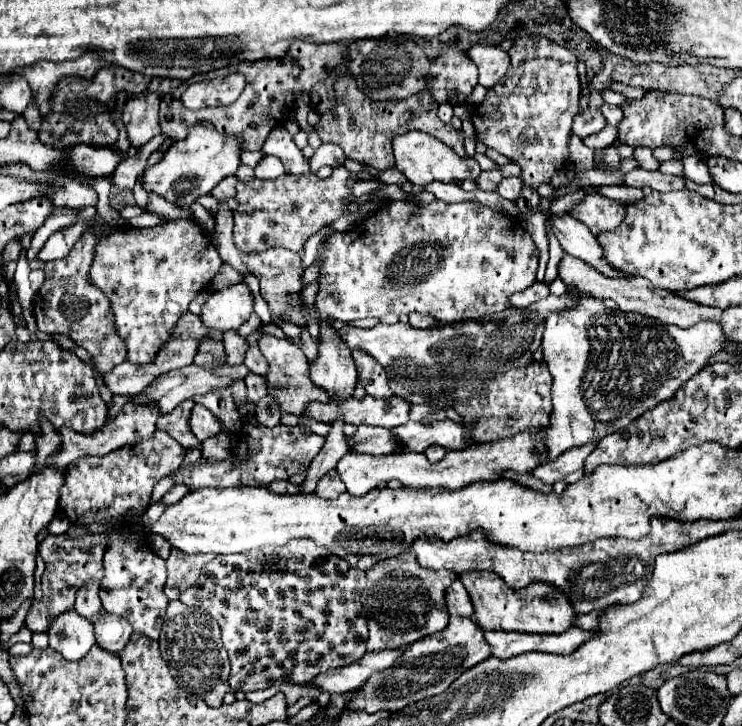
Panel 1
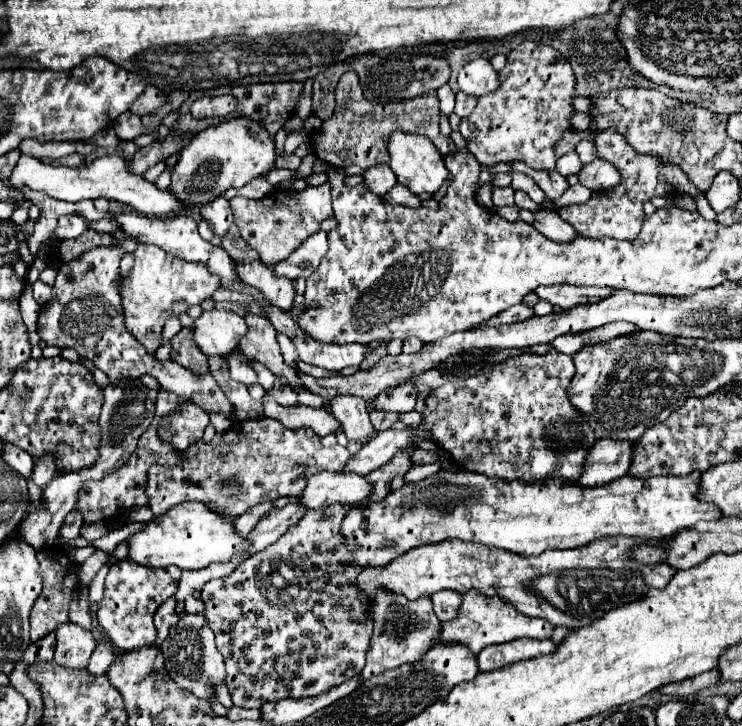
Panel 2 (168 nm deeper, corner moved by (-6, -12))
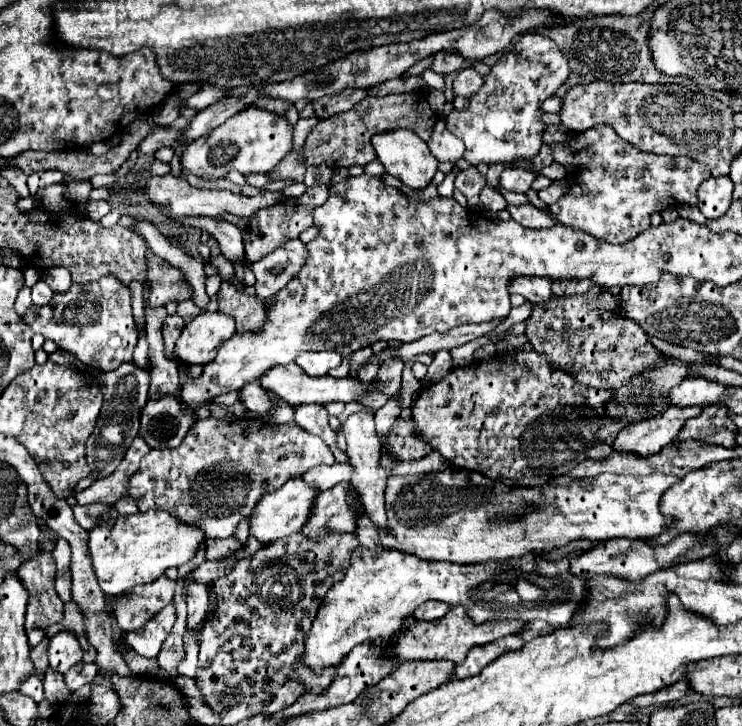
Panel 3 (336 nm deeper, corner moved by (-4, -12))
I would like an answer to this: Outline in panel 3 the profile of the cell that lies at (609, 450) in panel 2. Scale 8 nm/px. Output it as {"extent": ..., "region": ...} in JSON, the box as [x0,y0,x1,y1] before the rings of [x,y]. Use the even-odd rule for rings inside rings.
{"extent":[614,404,706,456],"region":[[[706,404],[690,408],[668,408],[662,416],[628,424],[628,428],[622,428],[618,438],[614,440],[614,450],[636,456],[656,454],[672,442],[684,420],[698,416],[704,406]]]}

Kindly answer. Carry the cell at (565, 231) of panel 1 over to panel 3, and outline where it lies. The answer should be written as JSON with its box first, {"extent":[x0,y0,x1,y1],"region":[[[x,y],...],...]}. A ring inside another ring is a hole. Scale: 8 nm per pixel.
{"extent":[508,204,556,230],"region":[[[508,204],[508,212],[512,214],[512,218],[526,226],[526,228],[534,228],[534,230],[540,230],[540,228],[552,228],[556,222],[552,220],[552,216],[544,210],[538,210],[534,208],[532,204],[522,204],[522,206],[512,206]]]}

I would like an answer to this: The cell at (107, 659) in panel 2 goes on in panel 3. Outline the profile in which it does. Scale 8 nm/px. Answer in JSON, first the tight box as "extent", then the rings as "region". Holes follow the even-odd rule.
{"extent":[64,662,98,690],"region":[[[78,662],[78,664],[74,664],[74,668],[70,668],[70,672],[64,674],[66,686],[70,690],[76,690],[84,684],[90,684],[96,676],[98,676],[98,666],[94,662],[90,662],[90,664],[88,662]]]}

